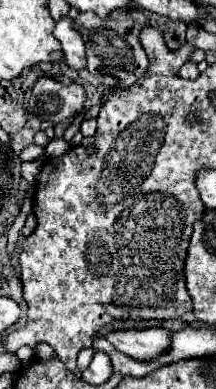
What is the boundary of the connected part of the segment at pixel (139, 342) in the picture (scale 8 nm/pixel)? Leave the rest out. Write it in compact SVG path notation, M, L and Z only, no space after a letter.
M166 328L120 330L120 332L110 332L106 340L126 356L140 362L150 362L168 354L172 344L172 332Z

